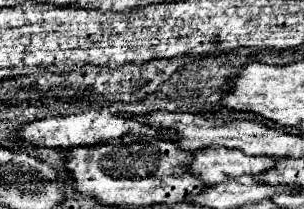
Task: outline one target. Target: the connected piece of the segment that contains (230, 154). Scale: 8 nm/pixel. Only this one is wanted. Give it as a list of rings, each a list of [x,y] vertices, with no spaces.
[[[211,146],[195,152],[191,174],[201,178],[209,186],[231,178],[241,178],[245,174],[259,176],[273,166],[275,166],[275,158],[269,156],[249,156],[239,150]]]

